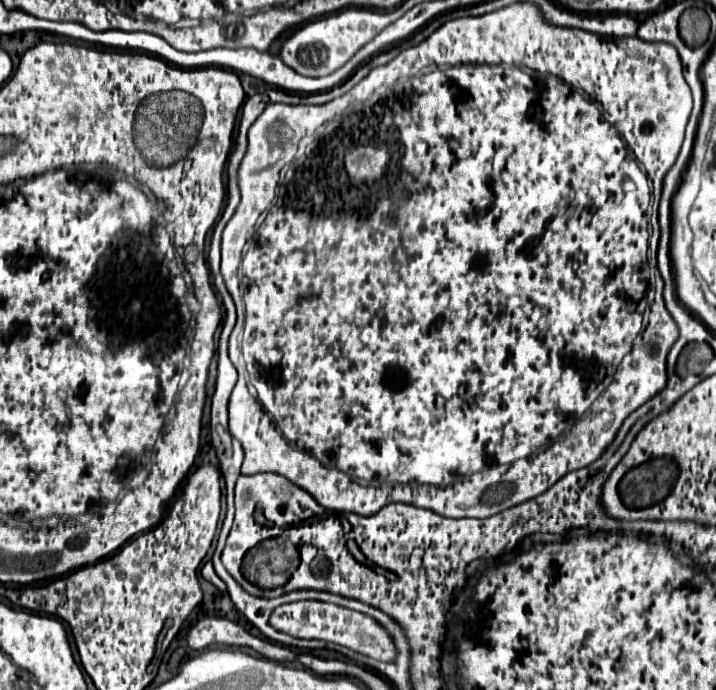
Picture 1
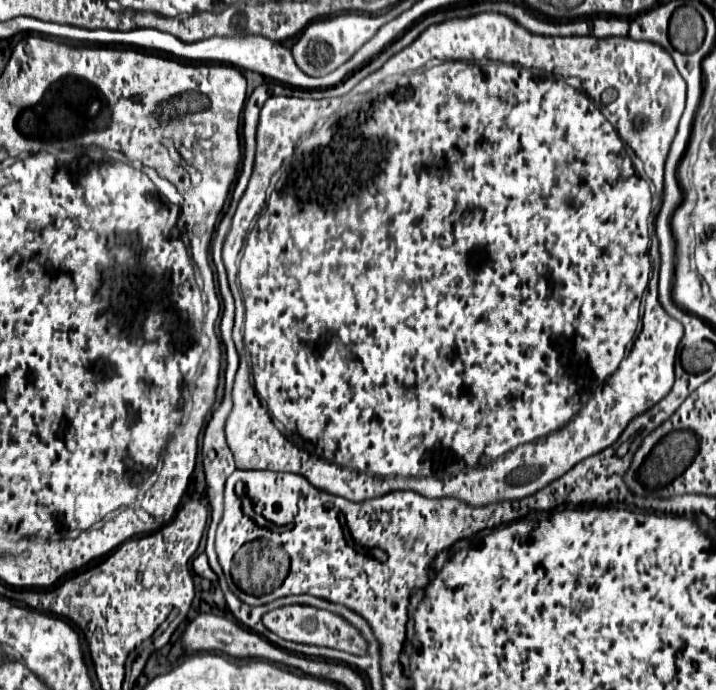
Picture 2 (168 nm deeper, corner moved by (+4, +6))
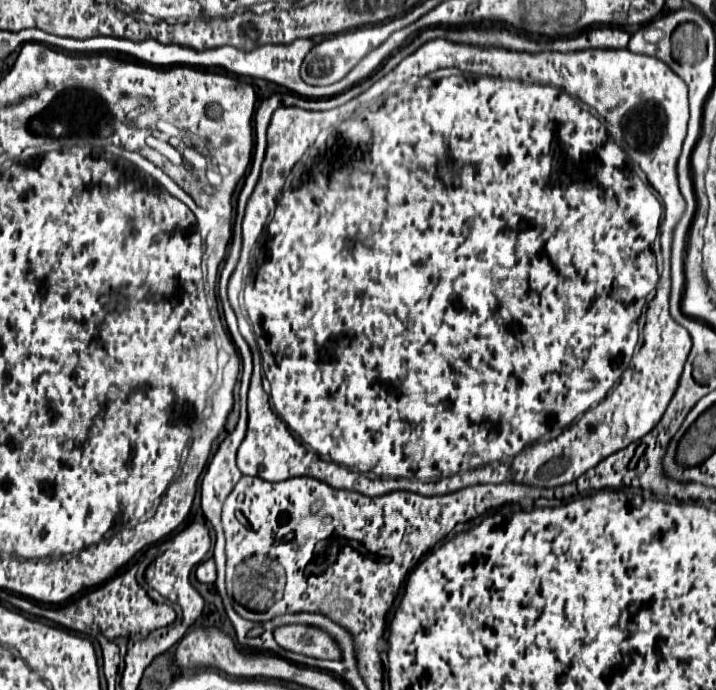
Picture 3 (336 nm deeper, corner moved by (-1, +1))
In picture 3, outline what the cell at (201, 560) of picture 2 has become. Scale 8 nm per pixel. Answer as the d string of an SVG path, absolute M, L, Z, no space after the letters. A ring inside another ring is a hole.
M207 558L197 566L197 578L199 578L199 582L205 582L205 584L215 582L215 562L213 562L213 558Z

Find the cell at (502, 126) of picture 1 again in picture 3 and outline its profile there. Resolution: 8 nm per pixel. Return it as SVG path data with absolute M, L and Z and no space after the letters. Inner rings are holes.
M431 40L431 42L423 44L417 52L413 52L411 56L401 60L397 68L393 68L389 74L385 74L381 80L377 80L367 92L359 94L357 98L349 100L347 104L343 104L339 108L327 111L277 108L273 112L273 118L271 118L269 130L267 130L267 154L265 154L265 160L263 160L261 176L259 176L259 182L257 182L249 202L247 202L247 210L245 210L245 218L243 218L243 252L241 252L241 260L239 260L239 266L235 268L233 276L229 279L227 289L228 300L230 305L233 306L233 310L235 310L239 331L250 346L253 356L253 372L247 399L247 436L245 436L245 440L239 446L239 452L237 452L237 466L239 466L239 470L243 474L247 474L247 476L257 476L257 478L263 478L263 480L269 480L269 482L281 482L281 480L289 480L293 476L311 476L311 478L327 482L329 486L333 486L337 490L355 490L355 492L361 492L365 496L381 496L381 494L387 494L387 492L393 492L393 490L409 490L409 492L423 494L423 496L437 496L437 494L449 494L449 492L455 492L455 490L461 490L461 488L467 488L467 486L473 486L473 484L501 484L501 482L513 482L513 480L521 482L521 484L529 484L529 486L555 488L555 486L563 486L563 484L569 484L569 482L577 480L589 468L597 466L603 458L611 456L613 452L629 446L631 442L635 442L635 440L643 438L647 432L651 432L655 428L655 424L661 420L661 416L663 416L671 396L675 394L675 388L679 384L679 376L683 372L683 364L685 364L687 354L691 350L691 336L669 314L669 284L671 284L671 280L669 280L669 254L671 254L671 238L673 238L673 230L675 230L675 226L677 226L677 222L679 222L679 218L683 216L683 210L685 210L685 200L683 200L683 196L679 192L679 186L677 186L677 160L679 160L679 150L681 150L681 144L683 144L683 138L685 138L685 132L687 132L687 120L689 120L687 86L659 58L631 54L627 48L623 48L623 50L583 50L583 52L567 52L567 54L561 54L561 52L557 52L557 54L555 52L523 54L523 52L507 52L503 48L461 46L461 44L453 44L449 40ZM441 68L455 68L461 74L451 74L451 76L443 76L443 78L431 80L429 74L435 72L435 70L441 70ZM580 100L584 103L581 103ZM347 114L351 114L351 116L347 118ZM339 118L345 118L345 120L339 120ZM602 118L605 120L605 124L603 124ZM607 130L611 130L611 134ZM315 138L317 138L317 142L315 142ZM613 140L619 142L619 146ZM619 148L623 148L626 154L623 154L623 150L619 150ZM629 157L631 157L631 160L635 160L637 164L633 164ZM297 158L301 158L301 160L297 162ZM283 184L285 184L285 188L283 188ZM279 190L281 190L281 196L279 196ZM658 194L661 196L661 200ZM277 198L279 198L279 202L277 202ZM661 205L663 208L661 208ZM661 210L663 210L662 217ZM271 214L273 214L273 218L271 218ZM659 218L661 218L661 230L659 230ZM662 219L663 222L661 222ZM266 227L267 230L265 230ZM264 230L265 232L263 232ZM657 232L659 232L658 236ZM659 234L661 234L661 243ZM255 242L257 242L257 245L253 247ZM653 242L654 244L661 244L663 272L655 268ZM657 278L659 278L659 282L657 282ZM246 281L247 286L245 286ZM655 284L657 284L657 294L655 294L653 302L647 308L647 320L639 320L639 316L646 316L645 310L649 302L645 296L649 292L656 292L656 289L653 289ZM641 310L644 311L642 314ZM644 326L645 328L643 328ZM637 334L639 334L638 342ZM635 342L637 342L636 347ZM629 362L631 362L631 366L629 366ZM625 368L627 369L625 370ZM264 378L269 383L262 383ZM579 414L581 414L581 428L569 428L577 420ZM547 428L549 428L549 436L547 436ZM291 432L297 436L299 442L295 442L295 436ZM323 458L329 458L329 460L323 460Z

